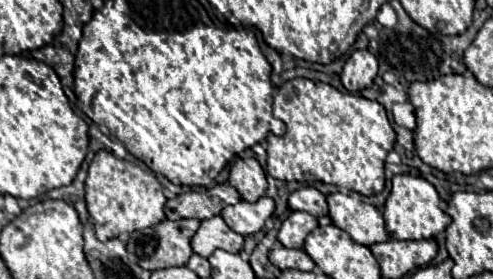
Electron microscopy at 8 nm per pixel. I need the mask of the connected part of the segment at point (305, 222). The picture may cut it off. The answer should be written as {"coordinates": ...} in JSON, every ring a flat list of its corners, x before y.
{"coordinates":[[293,211,279,229,279,241,289,249,303,249,305,237,317,227,317,219,303,211]]}

